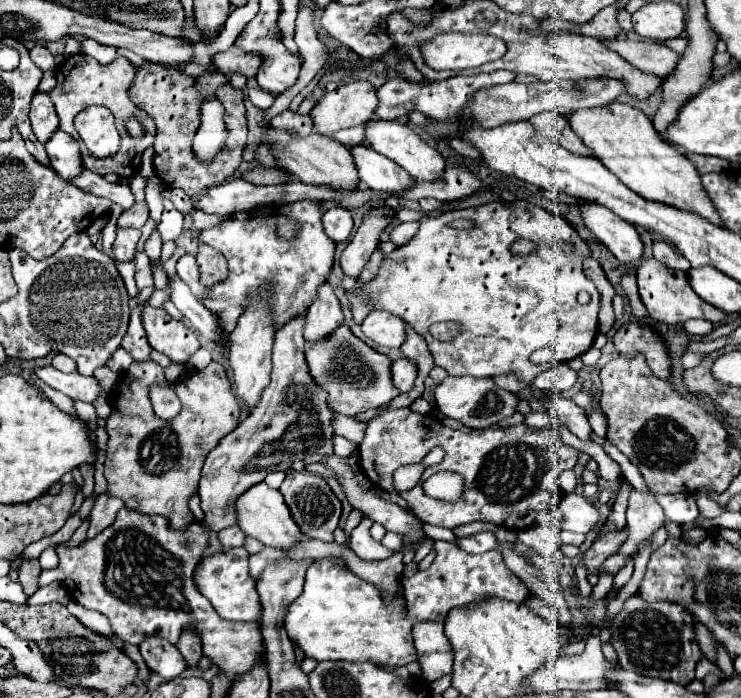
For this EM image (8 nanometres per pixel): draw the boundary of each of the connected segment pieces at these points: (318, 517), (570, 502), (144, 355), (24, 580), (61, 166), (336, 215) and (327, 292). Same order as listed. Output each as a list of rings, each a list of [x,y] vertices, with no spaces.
[[[288,472],[286,480],[282,482],[282,486],[278,490],[284,496],[284,502],[290,508],[290,514],[292,514],[294,522],[300,526],[302,534],[306,534],[308,538],[324,540],[324,542],[334,540],[332,534],[338,528],[342,504],[334,496],[334,492],[330,490],[330,486],[324,482],[322,476],[316,476],[316,474],[310,474],[310,472]]]
[[[576,492],[564,494],[558,502],[558,510],[564,514],[564,522],[560,524],[564,530],[586,534],[598,526],[598,510],[588,498]]]
[[[144,288],[140,290],[140,300],[138,300],[138,306],[132,310],[132,316],[130,316],[130,326],[128,326],[128,332],[122,340],[122,348],[136,360],[136,362],[146,362],[150,360],[150,352],[152,352],[152,346],[148,344],[148,338],[146,338],[146,330],[142,326],[142,318],[140,318],[140,310],[142,310],[142,304],[146,300],[146,296],[150,296],[154,290],[152,288]]]
[[[34,558],[32,560],[22,560],[22,564],[18,566],[18,580],[24,586],[28,596],[38,590],[38,586],[34,586],[34,582],[38,578],[38,570],[40,570],[40,566],[38,566],[38,560],[34,560]]]
[[[56,130],[48,138],[46,152],[48,152],[48,158],[50,158],[52,168],[64,180],[70,180],[70,178],[74,178],[74,174],[80,174],[84,170],[78,142],[70,134],[66,134],[62,130]]]
[[[330,208],[324,212],[322,216],[324,222],[324,232],[334,240],[334,242],[342,242],[348,240],[350,232],[352,232],[352,214],[346,208]]]
[[[322,282],[318,286],[318,294],[312,302],[312,306],[308,308],[308,322],[306,322],[306,330],[304,330],[304,338],[308,342],[314,342],[326,334],[330,334],[330,330],[338,328],[344,320],[342,314],[342,306],[340,300],[336,298],[332,286],[328,282]]]

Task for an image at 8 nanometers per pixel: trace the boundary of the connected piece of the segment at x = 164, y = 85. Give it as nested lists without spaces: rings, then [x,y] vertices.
[[[160,66],[154,68],[140,68],[132,86],[130,86],[130,100],[144,110],[156,124],[156,156],[154,156],[154,170],[158,178],[164,182],[166,188],[182,188],[188,196],[200,196],[206,188],[222,184],[226,178],[234,176],[238,166],[242,164],[242,152],[246,148],[248,128],[246,128],[246,108],[242,104],[242,92],[234,90],[230,84],[224,84],[218,90],[218,98],[228,102],[228,114],[234,116],[234,138],[230,138],[230,152],[218,154],[212,164],[200,164],[192,152],[192,138],[198,130],[200,116],[200,94],[194,90],[194,78],[182,72],[166,70]]]

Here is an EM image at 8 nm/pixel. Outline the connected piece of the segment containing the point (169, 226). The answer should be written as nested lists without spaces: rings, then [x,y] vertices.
[[[164,200],[164,214],[158,224],[158,232],[160,232],[162,240],[164,242],[176,240],[182,232],[182,224],[184,224],[184,216],[170,204],[170,200]]]

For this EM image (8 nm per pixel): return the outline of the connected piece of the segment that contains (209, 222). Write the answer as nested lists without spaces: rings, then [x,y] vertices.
[[[200,210],[192,212],[192,218],[194,218],[194,226],[196,226],[198,230],[208,230],[208,228],[218,226],[218,224],[222,224],[222,222],[226,222],[226,220],[228,220],[226,216],[218,216],[218,214],[204,214],[204,212],[200,212]]]

